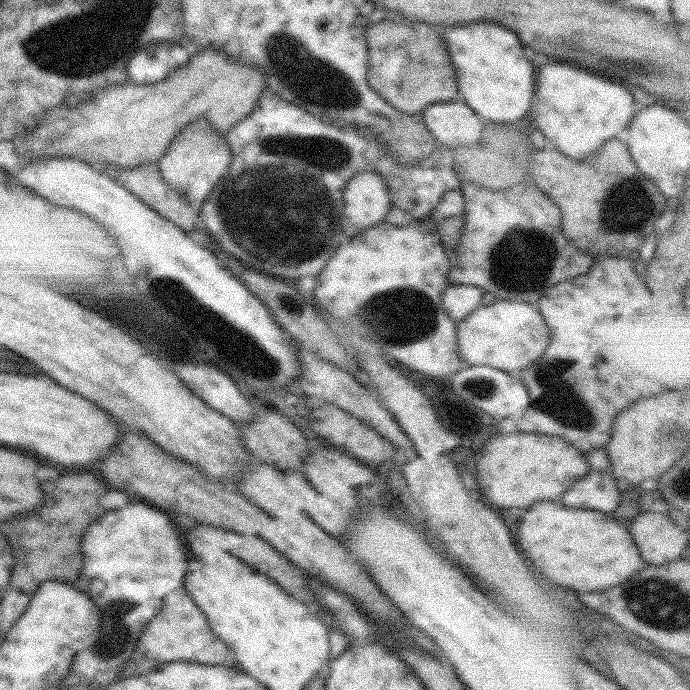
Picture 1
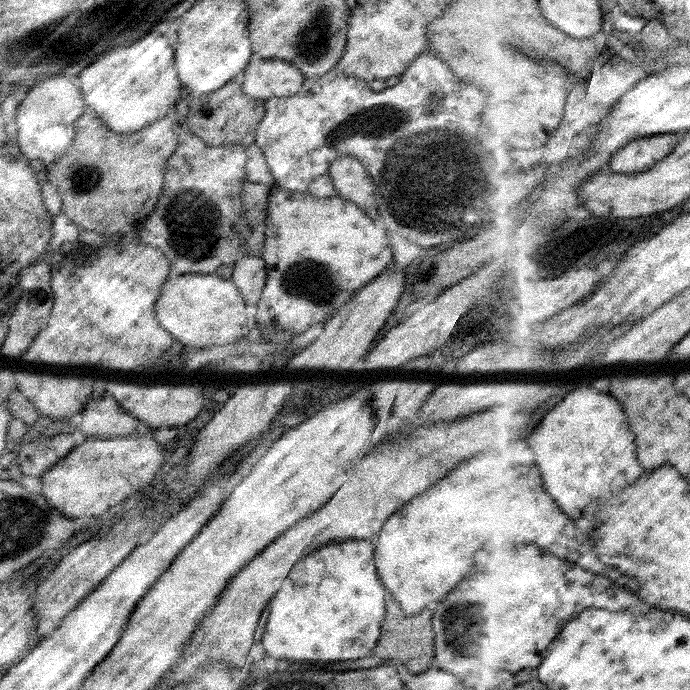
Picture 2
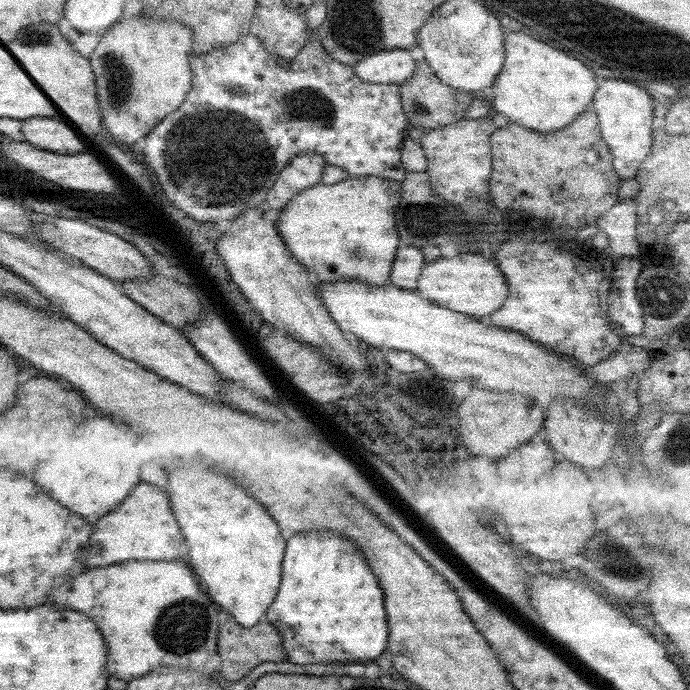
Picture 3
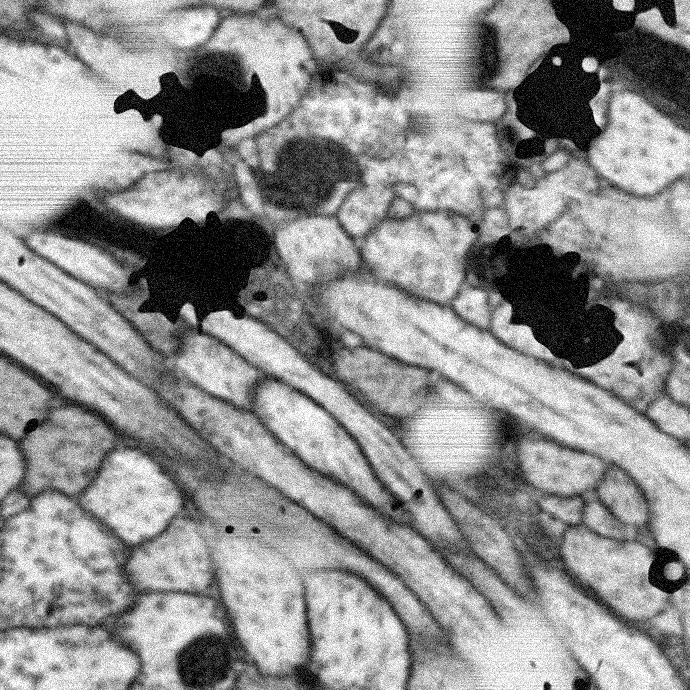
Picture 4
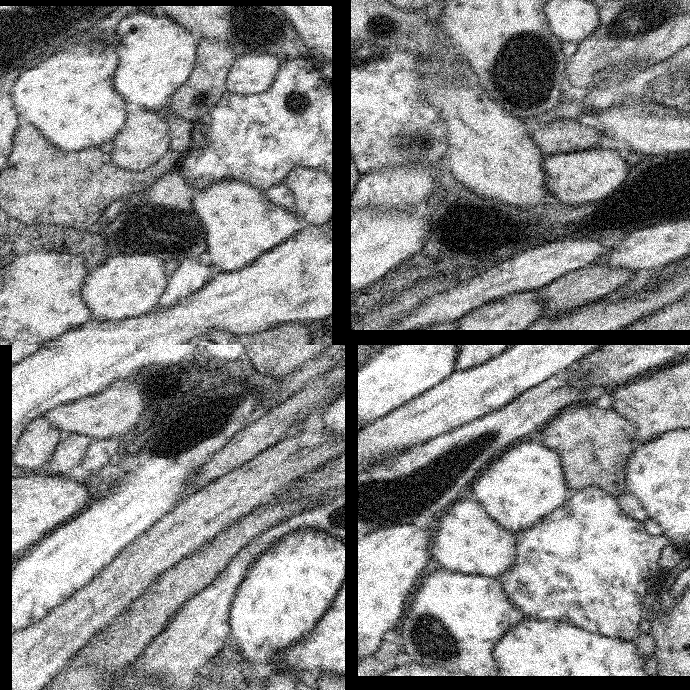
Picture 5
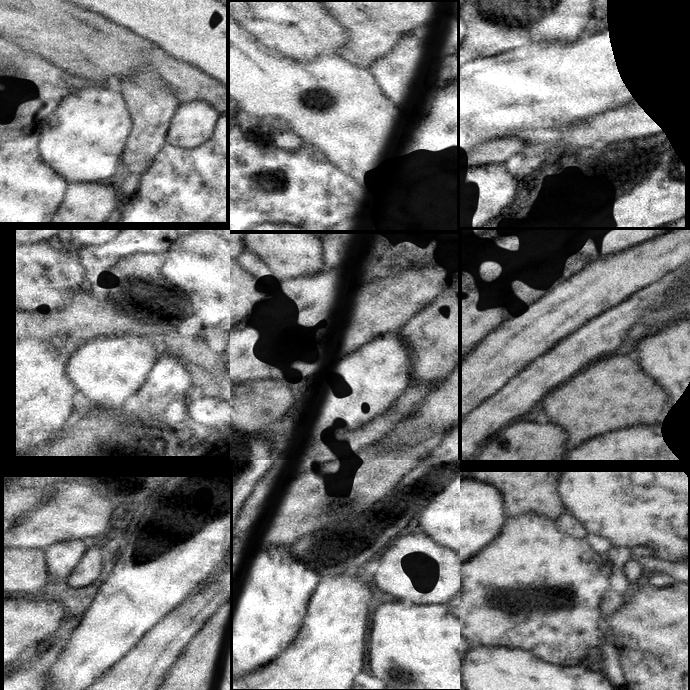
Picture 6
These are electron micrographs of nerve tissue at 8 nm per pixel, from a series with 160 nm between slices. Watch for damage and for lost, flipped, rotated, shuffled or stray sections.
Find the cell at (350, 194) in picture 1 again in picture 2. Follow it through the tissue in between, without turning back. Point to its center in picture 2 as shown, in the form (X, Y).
(353, 182)

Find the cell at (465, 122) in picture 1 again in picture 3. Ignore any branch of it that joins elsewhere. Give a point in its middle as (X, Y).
(394, 67)

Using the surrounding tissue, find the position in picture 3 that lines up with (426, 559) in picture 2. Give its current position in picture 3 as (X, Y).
(231, 558)

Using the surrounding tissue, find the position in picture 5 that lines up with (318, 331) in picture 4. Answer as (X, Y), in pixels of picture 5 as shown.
(363, 296)

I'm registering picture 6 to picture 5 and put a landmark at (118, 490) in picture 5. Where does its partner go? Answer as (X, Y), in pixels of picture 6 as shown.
(114, 595)

